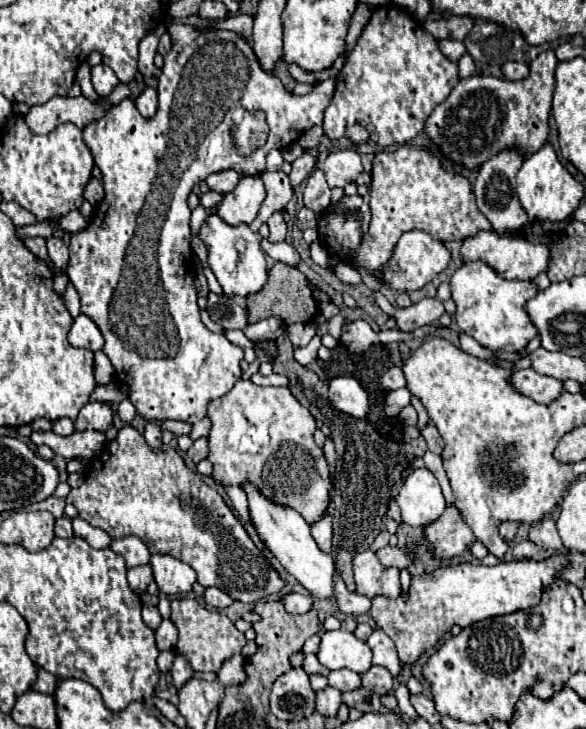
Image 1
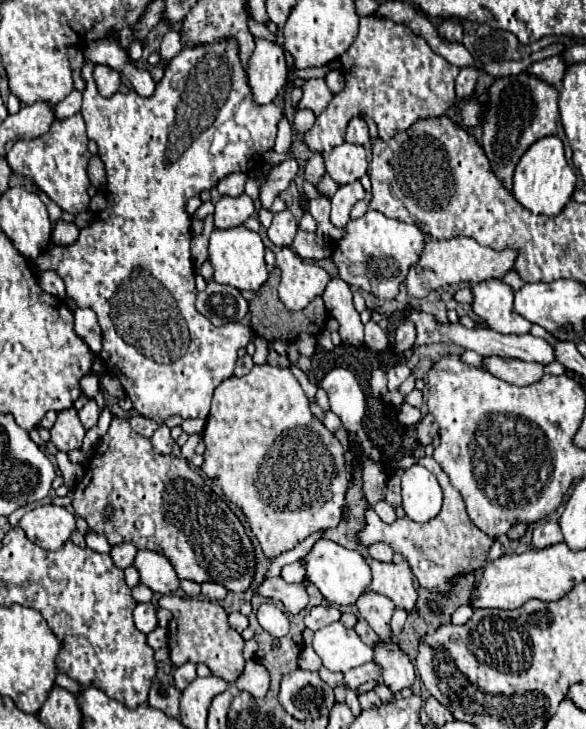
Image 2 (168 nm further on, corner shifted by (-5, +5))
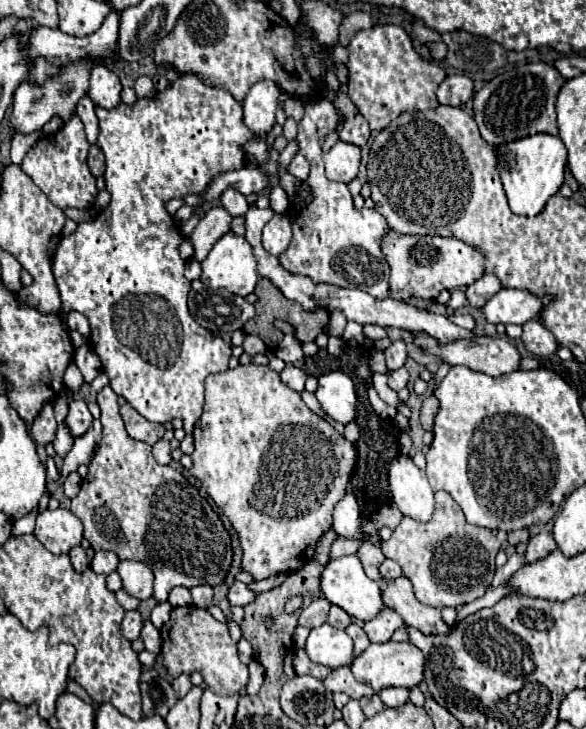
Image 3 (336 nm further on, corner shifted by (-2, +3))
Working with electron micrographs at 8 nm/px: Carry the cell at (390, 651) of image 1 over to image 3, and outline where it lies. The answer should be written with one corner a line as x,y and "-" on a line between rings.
388,687
388,689
380,691
380,697
386,707
400,707
400,705
408,703
408,693
410,691
402,689
402,687

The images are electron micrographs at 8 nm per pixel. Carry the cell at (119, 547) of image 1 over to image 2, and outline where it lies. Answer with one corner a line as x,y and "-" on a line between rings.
119,543
119,545
113,545
113,549
111,549
113,563
117,567
125,569
125,567
129,567
135,561
137,551
139,551
139,547
135,547
135,543

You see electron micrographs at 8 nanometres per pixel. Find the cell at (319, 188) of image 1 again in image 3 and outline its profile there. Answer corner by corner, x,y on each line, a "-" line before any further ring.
296,153
296,155
294,155
294,159
292,159
292,161
290,161
290,165
288,165
288,173
292,173
294,177
298,177
300,181
306,181
308,171
310,171
310,165
308,165
306,157
304,157
304,155
300,155
300,153

